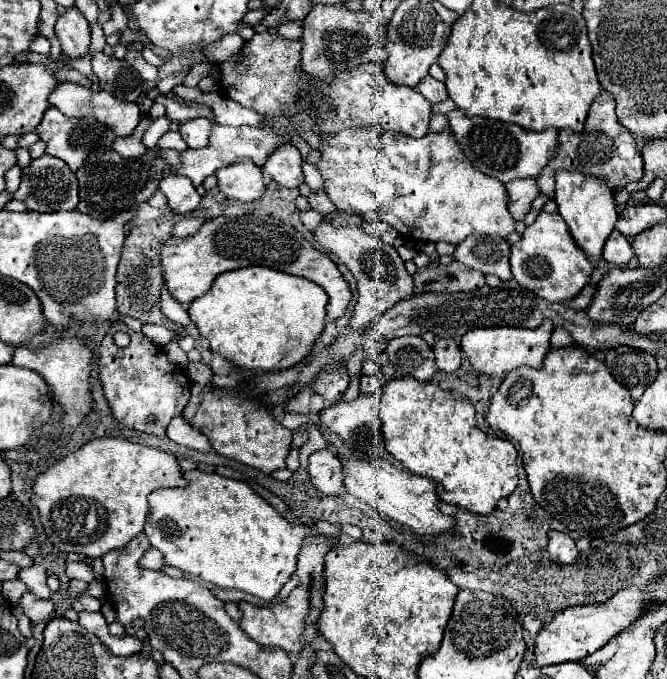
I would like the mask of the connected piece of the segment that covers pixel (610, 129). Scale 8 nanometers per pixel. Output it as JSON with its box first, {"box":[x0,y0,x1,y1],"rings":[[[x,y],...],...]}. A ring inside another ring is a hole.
{"box":[538,91,644,197],"rings":[[[600,91],[600,95],[594,99],[588,119],[584,123],[582,133],[574,133],[570,129],[562,129],[558,135],[558,155],[544,167],[542,175],[538,177],[540,193],[552,197],[554,195],[554,173],[556,169],[580,169],[586,175],[592,177],[604,177],[612,189],[622,189],[630,181],[638,181],[644,175],[644,161],[642,151],[632,137],[632,133],[622,127],[614,113],[614,97],[608,91]]]}

